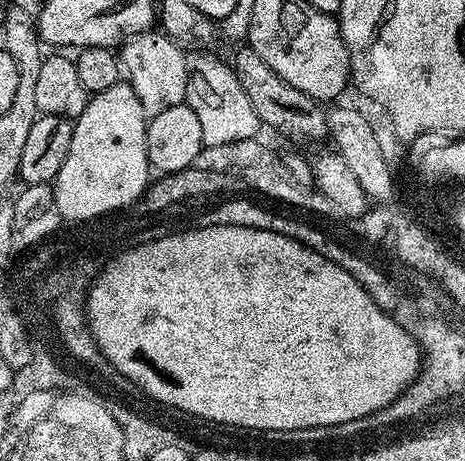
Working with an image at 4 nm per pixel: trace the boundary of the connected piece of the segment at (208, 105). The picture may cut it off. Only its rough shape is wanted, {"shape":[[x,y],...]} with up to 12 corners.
{"shape":[[193,58],[203,146],[249,142],[260,122],[229,64]]}

